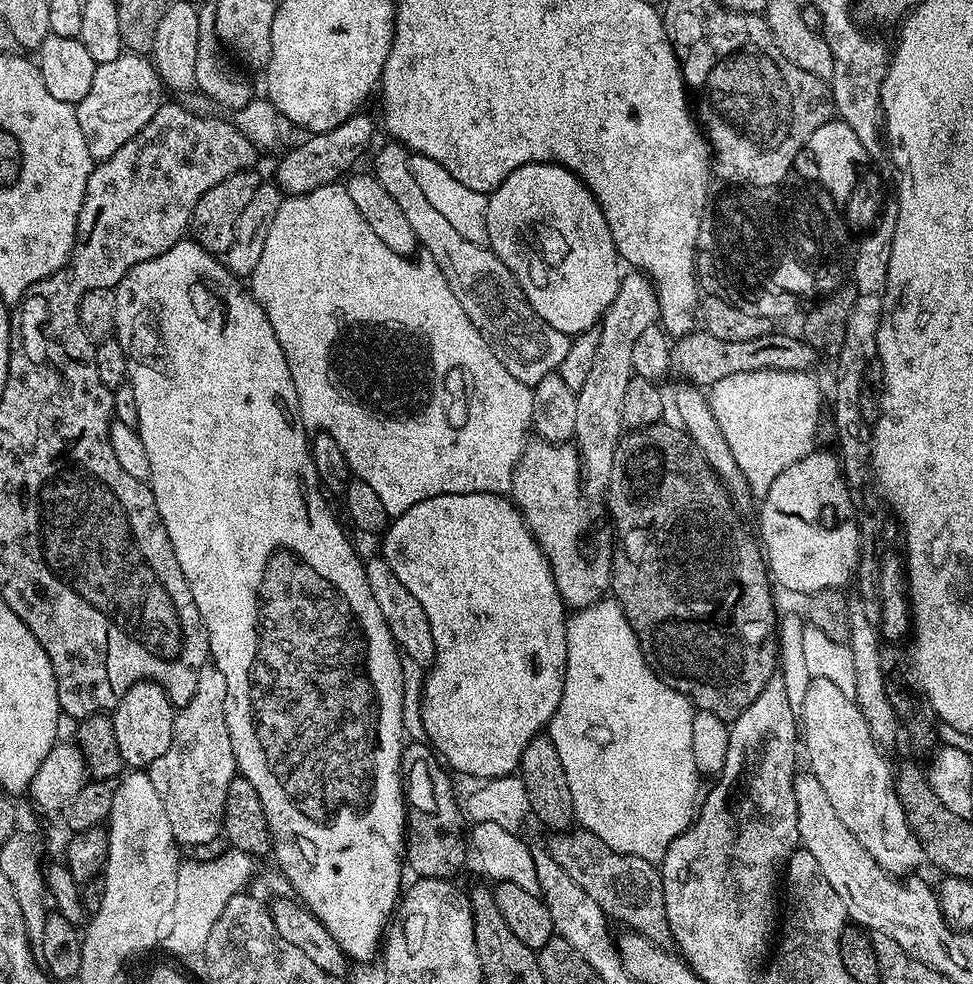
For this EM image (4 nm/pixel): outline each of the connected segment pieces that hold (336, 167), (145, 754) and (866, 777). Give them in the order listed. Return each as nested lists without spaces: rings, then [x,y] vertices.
[[[357,114],[346,118],[342,126],[334,126],[334,130],[329,132],[309,135],[305,144],[298,145],[297,143],[289,147],[279,157],[280,165],[277,166],[276,176],[274,176],[274,183],[278,185],[280,191],[288,196],[301,196],[318,186],[335,184],[345,174],[351,173],[352,163],[367,150],[368,143],[371,142],[372,135],[376,132],[375,122],[364,115]]]
[[[139,680],[137,684],[130,686],[130,690],[126,690],[126,694],[122,694],[118,706],[111,709],[110,715],[114,726],[114,739],[118,742],[118,754],[122,754],[125,765],[129,769],[147,770],[155,760],[162,758],[162,754],[166,754],[166,750],[170,750],[176,713],[177,709],[172,700],[166,695],[164,688],[156,684],[155,680]]]
[[[813,679],[798,720],[802,725],[802,748],[808,751],[807,767],[818,778],[822,790],[826,790],[834,814],[838,814],[846,830],[866,846],[866,854],[870,854],[882,870],[897,878],[904,878],[920,863],[923,865],[924,851],[908,825],[902,802],[898,802],[893,765],[884,761],[885,753],[870,734],[855,699],[838,690],[834,682]]]

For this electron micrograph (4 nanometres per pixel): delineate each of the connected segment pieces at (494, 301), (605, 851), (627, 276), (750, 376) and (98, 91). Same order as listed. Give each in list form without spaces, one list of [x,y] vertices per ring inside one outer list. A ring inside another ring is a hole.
[[[387,142],[376,156],[374,175],[377,182],[398,202],[410,230],[414,230],[417,245],[442,270],[454,298],[466,310],[466,318],[474,322],[478,334],[494,350],[498,362],[518,378],[518,382],[535,386],[542,378],[553,375],[559,369],[563,358],[567,356],[572,341],[562,330],[554,330],[546,318],[542,318],[530,306],[526,294],[514,274],[492,253],[492,249],[470,242],[450,226],[449,219],[430,206],[422,194],[414,174],[411,172],[409,151],[399,142]]]
[[[569,830],[557,832],[552,838],[546,847],[554,862],[558,862],[558,866],[562,866],[562,870],[566,870],[566,874],[570,874],[570,878],[574,878],[574,882],[578,882],[594,902],[598,902],[605,916],[613,921],[621,920],[627,929],[643,933],[655,944],[664,946],[672,940],[662,878],[653,861],[618,854],[618,850],[610,850],[610,846],[592,832]]]
[[[639,270],[625,271],[618,286],[618,294],[604,312],[604,318],[598,326],[600,337],[594,366],[576,393],[578,422],[574,442],[580,454],[582,492],[585,497],[603,497],[607,493],[610,470],[614,466],[614,450],[625,431],[622,401],[626,398],[626,386],[630,386],[634,378],[634,362],[631,359],[634,342],[642,335],[642,330],[646,330],[646,326],[657,323],[661,316],[651,279]]]
[[[754,370],[753,372],[743,372],[742,374],[730,374],[730,378],[722,378],[717,384],[711,385],[707,393],[709,406],[712,408],[714,418],[717,419],[718,426],[721,427],[722,434],[725,435],[726,442],[729,443],[730,450],[734,458],[737,459],[738,466],[745,472],[746,482],[749,483],[753,493],[763,494],[768,491],[768,487],[786,470],[786,466],[794,466],[806,454],[810,454],[817,447],[816,444],[816,427],[820,424],[820,384],[812,377],[811,371],[807,372],[783,372],[782,370]]]
[[[123,54],[112,62],[96,65],[89,93],[75,105],[78,126],[82,128],[82,138],[86,138],[93,161],[105,160],[114,150],[122,150],[154,118],[162,103],[160,92],[160,75],[147,55]]]

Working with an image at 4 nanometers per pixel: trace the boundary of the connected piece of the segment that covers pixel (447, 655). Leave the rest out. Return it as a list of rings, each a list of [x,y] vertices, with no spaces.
[[[475,492],[474,494],[442,494],[434,498],[426,498],[426,502],[418,502],[418,506],[410,506],[410,510],[406,510],[400,516],[395,517],[389,523],[388,527],[382,533],[384,539],[384,552],[382,559],[388,563],[390,570],[394,570],[394,574],[398,574],[398,579],[402,581],[402,586],[406,586],[406,590],[410,590],[410,594],[414,594],[414,598],[418,598],[418,602],[422,606],[422,610],[426,610],[426,618],[430,622],[430,634],[434,634],[434,646],[436,647],[436,659],[432,661],[427,669],[428,677],[424,680],[424,697],[420,700],[420,724],[424,727],[427,743],[431,744],[436,755],[453,773],[461,772],[464,776],[477,776],[477,781],[483,782],[493,780],[499,776],[511,776],[519,769],[522,754],[527,750],[528,744],[535,736],[541,735],[547,729],[548,723],[554,718],[554,714],[558,710],[558,706],[562,702],[562,690],[564,689],[564,675],[566,674],[566,630],[568,629],[568,621],[566,619],[566,605],[564,599],[560,596],[560,587],[554,582],[554,574],[552,573],[552,564],[546,558],[544,549],[539,540],[536,539],[534,533],[528,529],[528,521],[524,515],[520,513],[519,508],[512,503],[507,495],[499,492]]]

